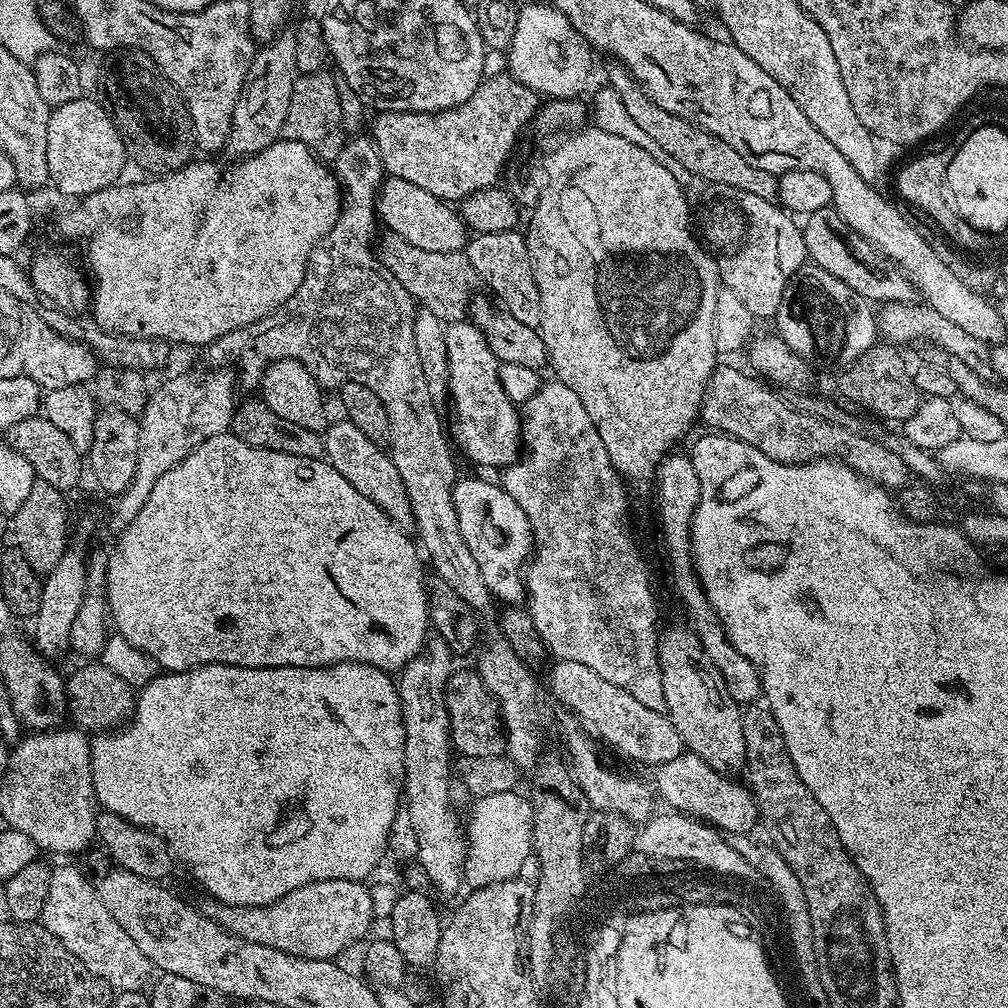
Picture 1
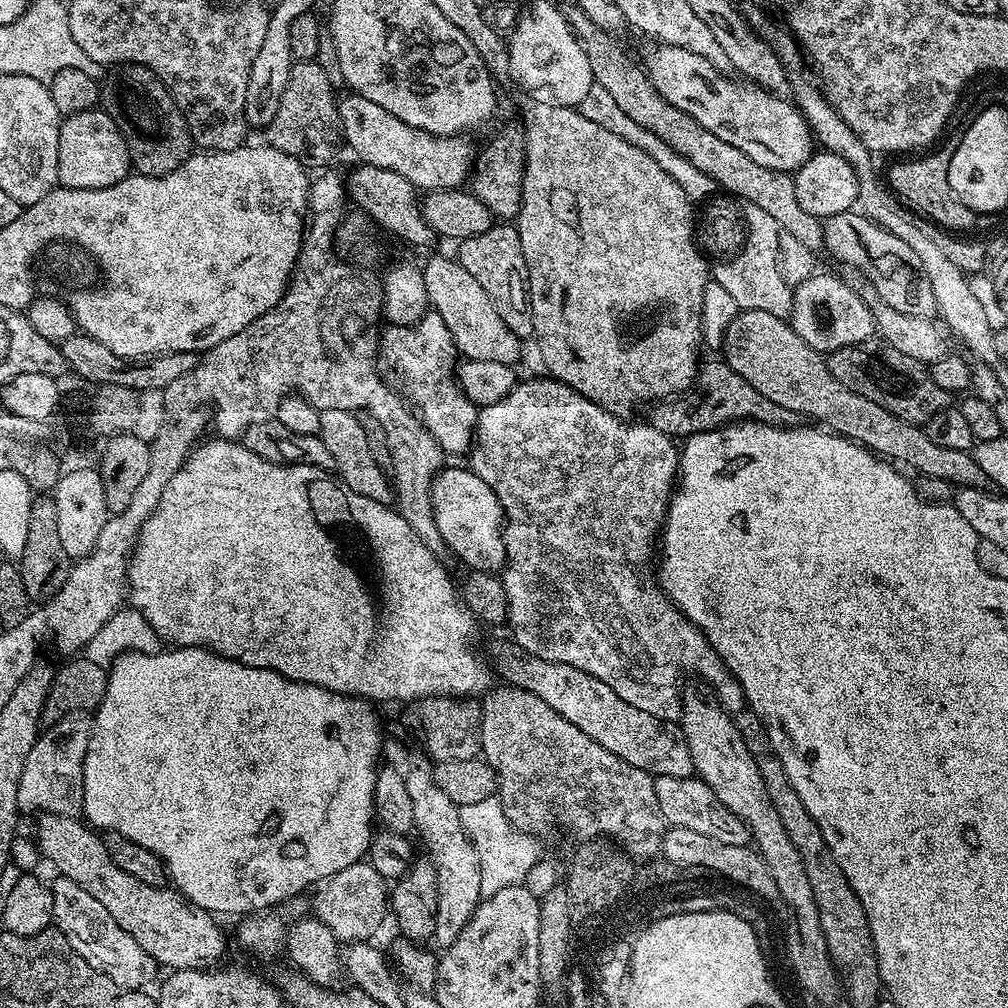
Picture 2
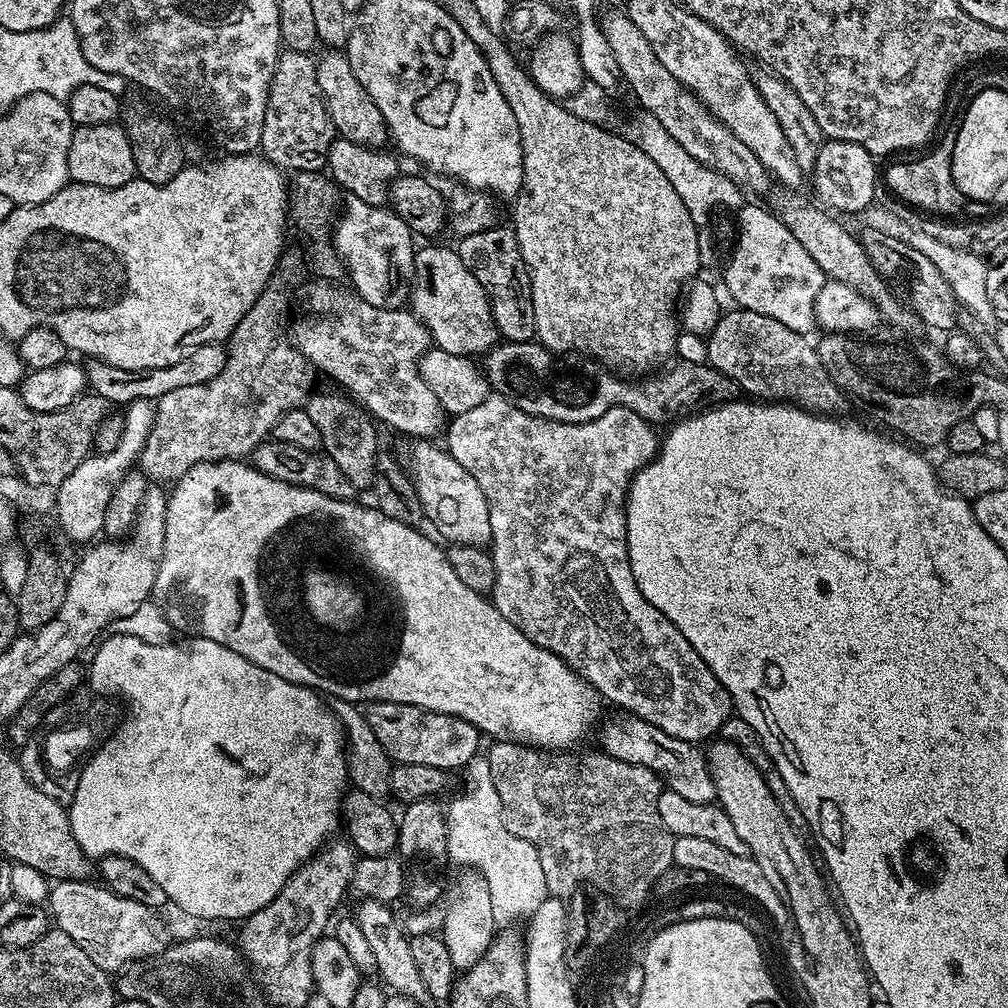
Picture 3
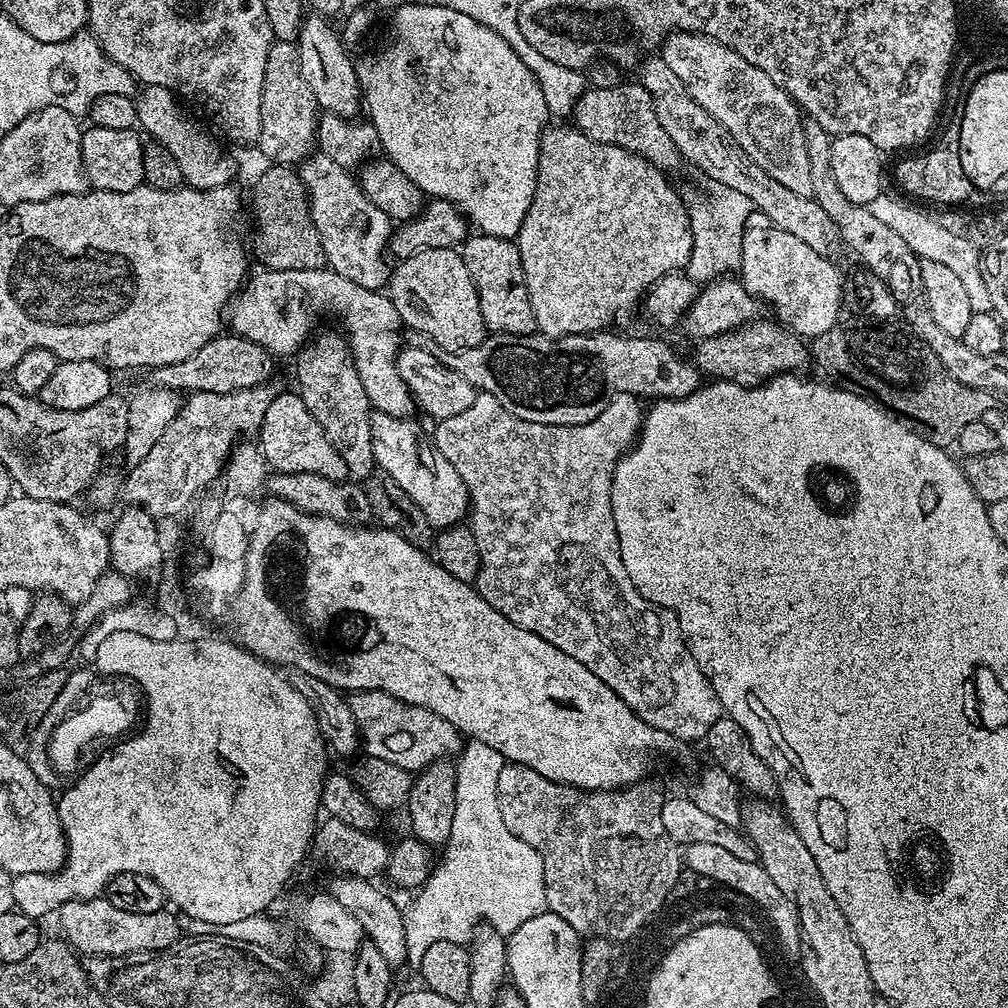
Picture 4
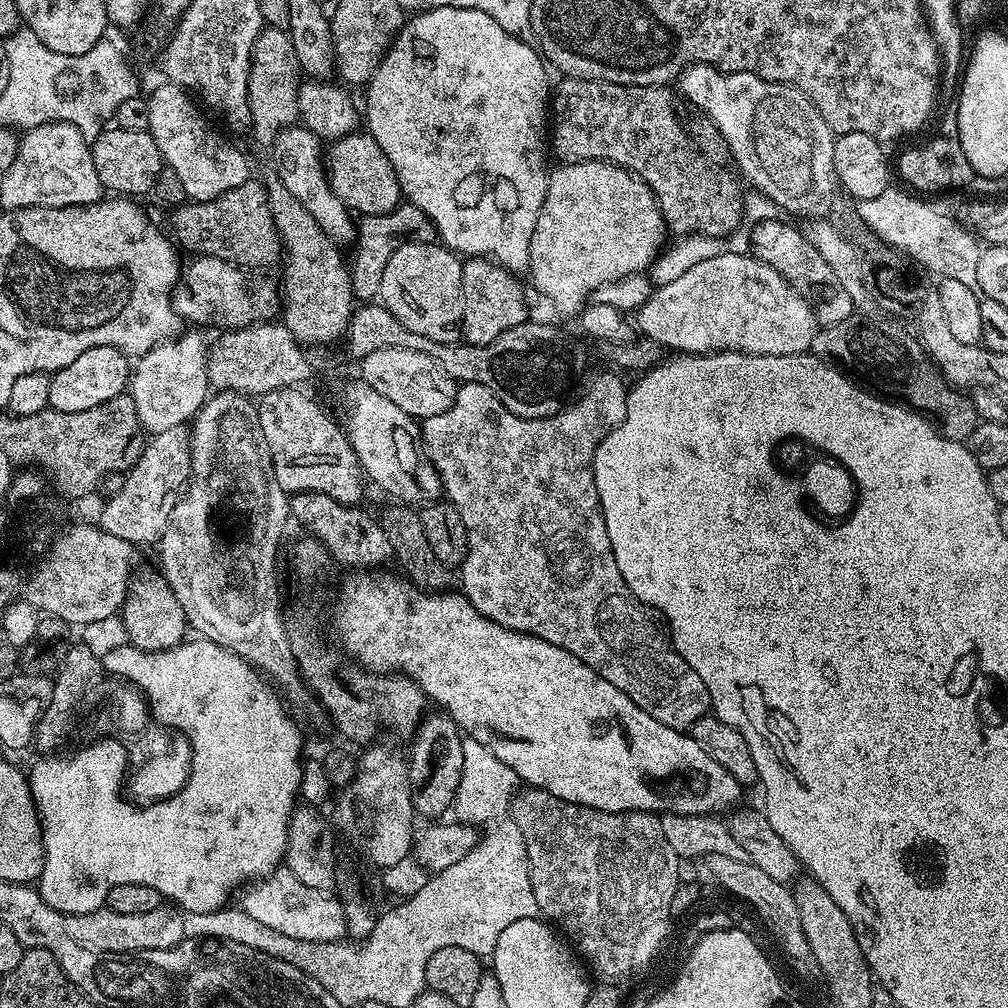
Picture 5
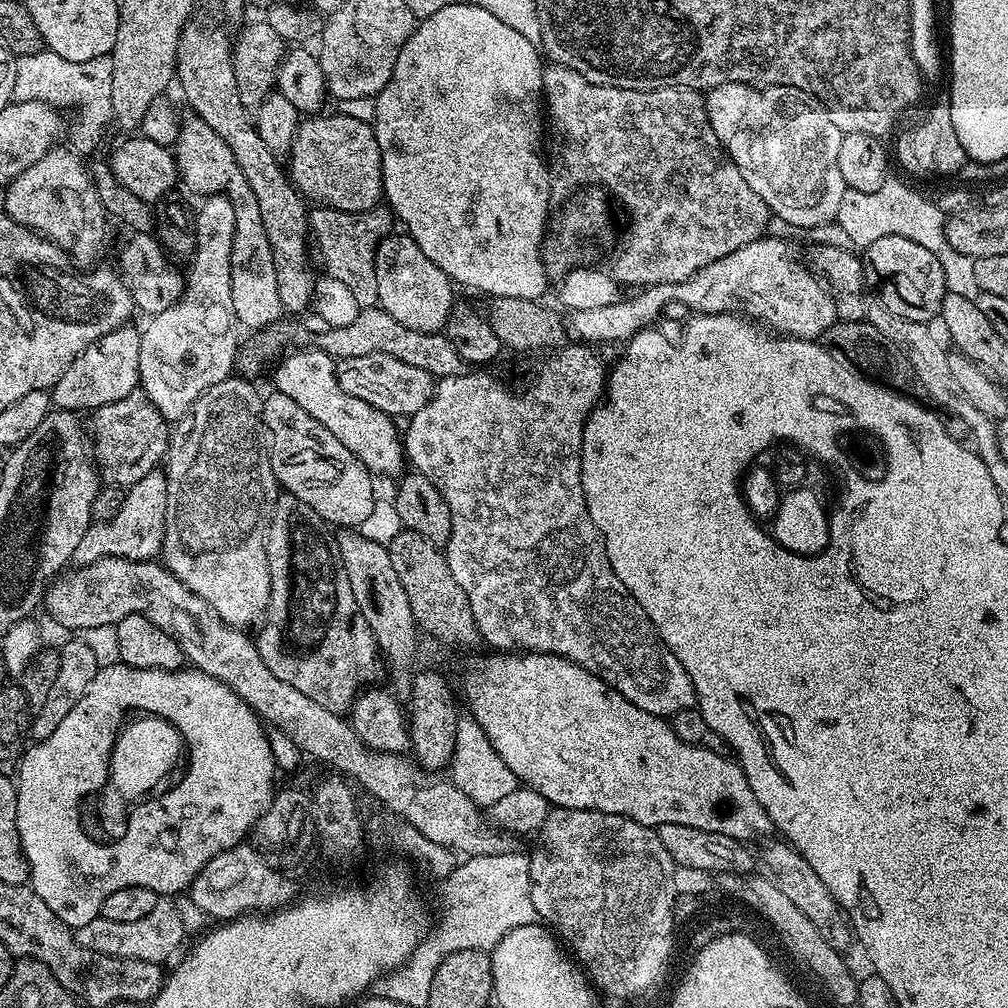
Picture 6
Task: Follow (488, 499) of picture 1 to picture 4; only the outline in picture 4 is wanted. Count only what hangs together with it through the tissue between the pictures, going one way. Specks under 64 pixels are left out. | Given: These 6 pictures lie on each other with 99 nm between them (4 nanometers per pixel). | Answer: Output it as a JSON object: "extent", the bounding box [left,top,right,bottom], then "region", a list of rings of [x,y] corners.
{"extent":[371,412,469,529],"region":[[[376,412],[371,417],[372,449],[376,459],[376,468],[390,478],[426,514],[429,529],[455,528],[469,515],[469,499],[467,487],[458,476],[450,462],[436,451],[435,447],[426,439],[420,437],[420,432],[411,423],[411,419],[387,416]]]}

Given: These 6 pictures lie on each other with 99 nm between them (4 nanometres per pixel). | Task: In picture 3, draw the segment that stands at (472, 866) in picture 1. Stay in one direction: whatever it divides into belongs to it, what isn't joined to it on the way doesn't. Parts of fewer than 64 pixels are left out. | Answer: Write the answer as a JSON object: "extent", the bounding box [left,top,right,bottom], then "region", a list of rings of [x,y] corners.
{"extent":[446,754,550,921],"region":[[[477,754],[463,769],[462,775],[464,789],[446,808],[448,855],[455,863],[457,860],[460,864],[473,864],[484,875],[483,883],[490,894],[497,921],[523,921],[533,916],[538,906],[550,896],[546,874],[542,874],[542,858],[538,858],[538,850],[534,850],[530,842],[506,830],[506,822],[502,822],[502,802],[498,802],[498,790],[494,790],[487,755]]]}

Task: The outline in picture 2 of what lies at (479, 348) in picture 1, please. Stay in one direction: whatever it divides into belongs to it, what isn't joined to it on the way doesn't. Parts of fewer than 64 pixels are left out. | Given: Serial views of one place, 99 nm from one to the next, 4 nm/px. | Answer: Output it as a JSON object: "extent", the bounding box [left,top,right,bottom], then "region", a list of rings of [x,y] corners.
{"extent":[380,311,478,456],"region":[[[428,311],[426,315],[419,321],[419,323],[415,325],[389,325],[386,328],[386,332],[382,332],[380,336],[380,356],[381,359],[384,360],[387,366],[390,368],[391,372],[394,373],[397,384],[406,392],[405,397],[418,408],[417,413],[421,423],[424,428],[430,430],[430,434],[435,438],[436,441],[439,442],[440,448],[447,454],[452,456],[452,454],[462,454],[465,455],[473,445],[474,437],[475,437],[475,421],[477,419],[478,408],[477,405],[473,403],[472,400],[466,398],[466,396],[461,391],[457,381],[455,379],[450,380],[446,377],[446,370],[455,369],[456,361],[454,362],[454,356],[457,357],[458,351],[456,349],[456,343],[453,340],[453,335],[450,334],[449,328],[446,326],[444,322],[441,320],[441,316],[437,312]]]}

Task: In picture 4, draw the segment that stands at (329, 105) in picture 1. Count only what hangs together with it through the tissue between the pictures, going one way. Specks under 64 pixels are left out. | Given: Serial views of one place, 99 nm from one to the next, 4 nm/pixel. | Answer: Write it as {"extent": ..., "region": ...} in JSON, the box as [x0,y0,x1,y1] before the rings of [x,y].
{"extent":[258,40,322,165],"region":[[[276,40],[266,54],[266,72],[262,78],[262,130],[258,149],[273,165],[299,165],[313,155],[318,144],[318,117],[322,109],[310,91],[310,82],[302,76],[296,44]]]}

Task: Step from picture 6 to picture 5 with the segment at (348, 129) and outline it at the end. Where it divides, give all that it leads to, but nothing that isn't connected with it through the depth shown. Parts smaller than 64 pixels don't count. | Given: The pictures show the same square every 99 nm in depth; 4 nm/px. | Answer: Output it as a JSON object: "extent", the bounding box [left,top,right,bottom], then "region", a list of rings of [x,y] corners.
{"extent":[326,130,402,217],"region":[[[357,130],[326,148],[326,175],[334,194],[353,213],[361,217],[377,216],[394,210],[402,203],[400,183],[386,158],[382,146],[367,131]]]}

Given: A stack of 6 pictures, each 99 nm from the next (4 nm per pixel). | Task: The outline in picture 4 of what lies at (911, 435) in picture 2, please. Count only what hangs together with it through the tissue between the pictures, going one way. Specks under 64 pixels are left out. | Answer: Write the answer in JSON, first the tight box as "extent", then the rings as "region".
{"extent":[692,319,807,387],"region":[[[764,319],[749,321],[744,327],[726,334],[703,337],[692,354],[693,364],[707,377],[732,380],[744,387],[763,384],[774,376],[790,374],[807,365],[807,345],[783,325]]]}

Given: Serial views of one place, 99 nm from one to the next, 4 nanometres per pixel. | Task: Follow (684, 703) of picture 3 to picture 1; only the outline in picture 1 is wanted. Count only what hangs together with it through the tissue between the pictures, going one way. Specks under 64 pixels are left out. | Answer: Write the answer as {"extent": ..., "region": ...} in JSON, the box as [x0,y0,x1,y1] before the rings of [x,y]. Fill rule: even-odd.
{"extent":[500,380,761,712],"region":[[[550,380],[543,383],[534,396],[522,406],[522,430],[524,453],[512,465],[503,471],[500,482],[507,490],[514,502],[522,507],[532,528],[534,541],[534,555],[526,568],[524,586],[526,589],[526,611],[529,618],[534,622],[534,630],[538,630],[540,641],[549,653],[553,652],[556,660],[569,660],[570,662],[582,662],[582,666],[590,666],[594,674],[606,678],[606,682],[614,682],[614,686],[622,686],[626,694],[634,694],[642,706],[649,710],[664,712],[664,694],[662,684],[662,670],[660,669],[660,655],[656,649],[658,643],[658,627],[656,628],[656,598],[650,590],[650,570],[637,544],[632,541],[628,533],[628,514],[626,512],[626,487],[625,481],[617,469],[609,462],[608,450],[602,442],[597,427],[593,424],[586,406],[580,401],[578,394],[574,393],[564,383]],[[669,454],[660,461],[654,477],[656,484],[656,516],[660,519],[660,532],[664,535],[664,548],[676,567],[676,588],[680,591],[680,600],[688,611],[690,627],[699,636],[706,654],[710,654],[710,662],[718,666],[722,678],[726,682],[726,690],[730,690],[730,698],[741,706],[752,706],[761,699],[760,671],[729,642],[726,630],[718,618],[718,614],[708,605],[706,594],[696,577],[696,569],[692,563],[692,515],[700,501],[700,483],[691,459],[687,455]]]}

